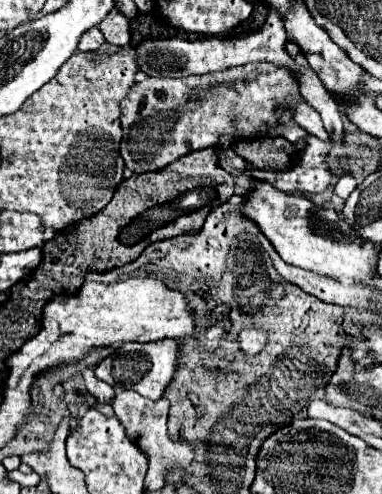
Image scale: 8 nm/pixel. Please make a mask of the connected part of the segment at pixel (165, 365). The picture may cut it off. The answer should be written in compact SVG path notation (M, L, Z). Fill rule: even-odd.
M162 339L152 343L124 343L112 355L102 359L96 365L94 373L112 387L118 385L124 389L134 389L144 397L160 399L164 397L166 387L174 379L174 373L180 365L180 357L182 357L182 345L176 339Z

